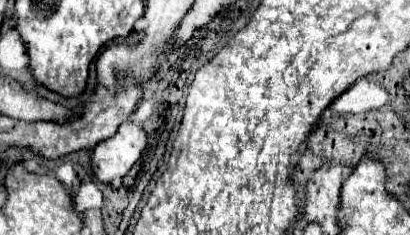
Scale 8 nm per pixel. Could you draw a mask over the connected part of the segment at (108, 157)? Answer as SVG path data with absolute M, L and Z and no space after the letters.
M123 122L115 136L99 142L91 154L91 168L99 182L109 184L129 174L147 146L147 134L141 126Z

